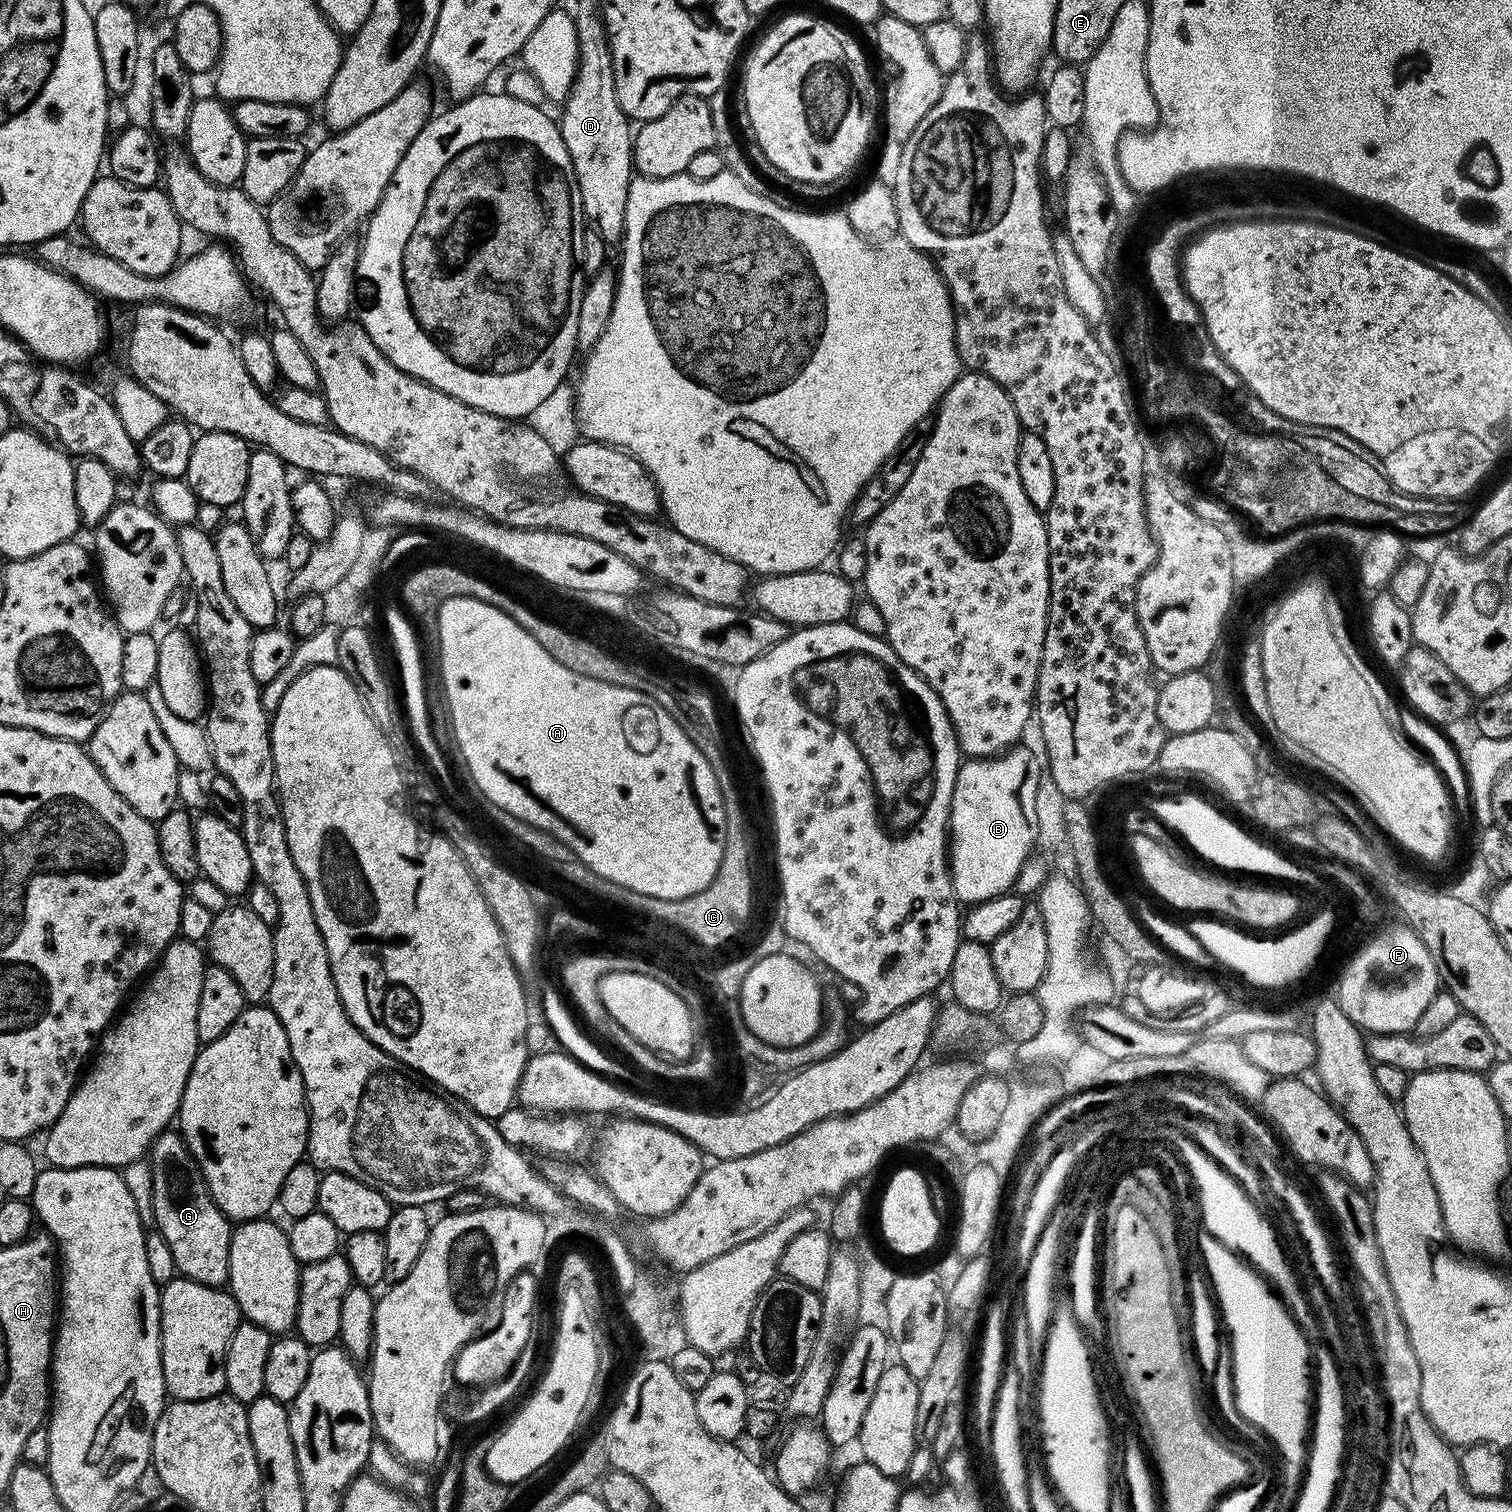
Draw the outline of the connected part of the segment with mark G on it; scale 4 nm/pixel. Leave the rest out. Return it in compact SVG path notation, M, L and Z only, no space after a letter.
M176 1130L161 1132L152 1143L148 1161L153 1176L153 1221L174 1254L177 1273L208 1287L223 1289L228 1283L233 1225L218 1210L203 1181L188 1178L195 1175L196 1167L184 1146L184 1137Z

